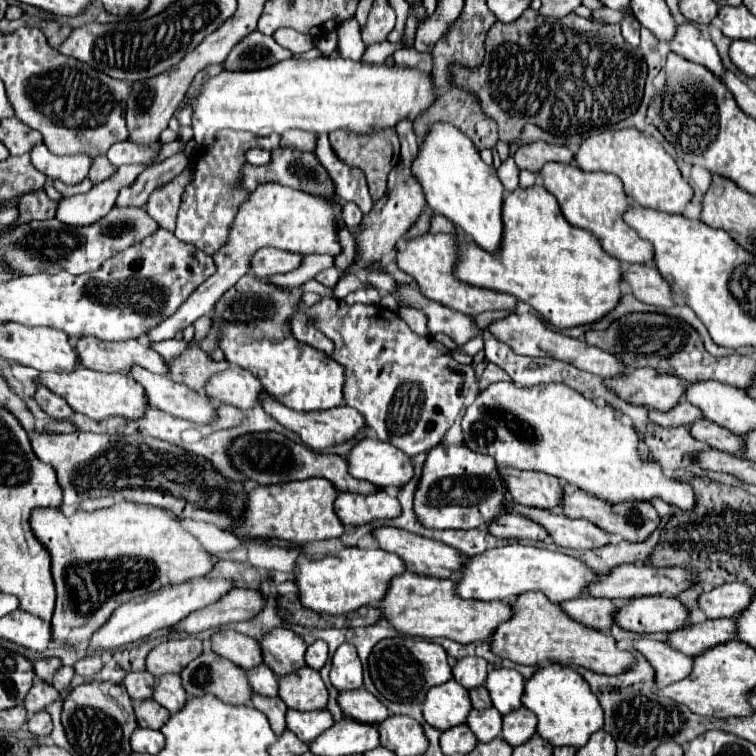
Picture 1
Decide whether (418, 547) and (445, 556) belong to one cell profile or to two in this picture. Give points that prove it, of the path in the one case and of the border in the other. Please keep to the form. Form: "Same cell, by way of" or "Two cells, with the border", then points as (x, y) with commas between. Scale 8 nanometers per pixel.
Same cell, by way of (437, 562)

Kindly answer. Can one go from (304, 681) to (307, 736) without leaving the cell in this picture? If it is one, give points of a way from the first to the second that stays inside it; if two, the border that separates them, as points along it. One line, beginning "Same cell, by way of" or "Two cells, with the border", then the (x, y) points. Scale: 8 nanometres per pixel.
Two cells, with the border (289, 709), (308, 712), (327, 709)

